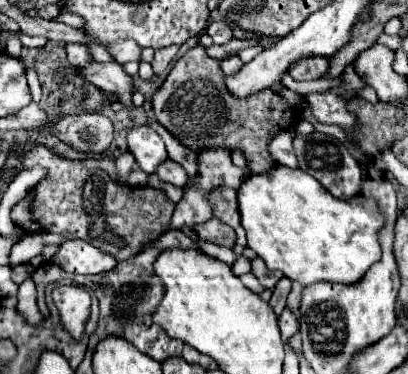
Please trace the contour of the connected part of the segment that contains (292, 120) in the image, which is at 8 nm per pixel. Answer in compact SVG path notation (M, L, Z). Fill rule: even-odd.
M200 44L174 64L166 82L152 96L152 110L156 122L192 152L240 150L254 174L264 174L274 168L276 162L268 150L270 140L300 122L300 110L290 106L270 88L250 94L248 98L232 96L226 88L226 76L220 70L220 64L208 58Z

